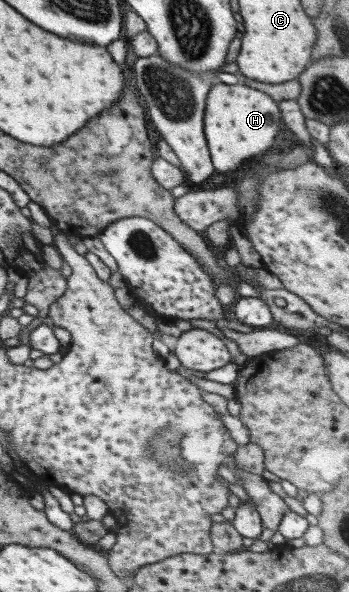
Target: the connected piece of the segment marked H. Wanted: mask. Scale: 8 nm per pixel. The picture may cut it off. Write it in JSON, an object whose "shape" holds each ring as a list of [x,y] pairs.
{"shape":[[[215,85],[205,101],[203,133],[209,147],[209,157],[214,171],[230,179],[238,176],[239,169],[263,155],[275,141],[275,133],[281,127],[279,111],[275,103],[262,91],[253,91],[245,85]]]}

